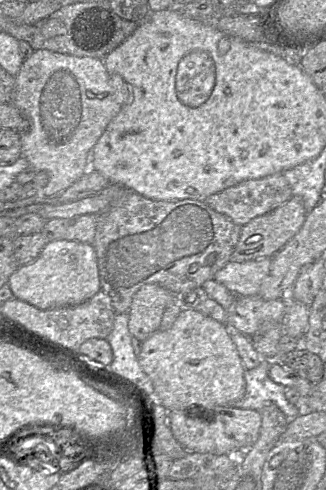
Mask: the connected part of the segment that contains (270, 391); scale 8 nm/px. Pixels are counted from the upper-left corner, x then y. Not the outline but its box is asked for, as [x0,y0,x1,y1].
[233,359,299,419]

